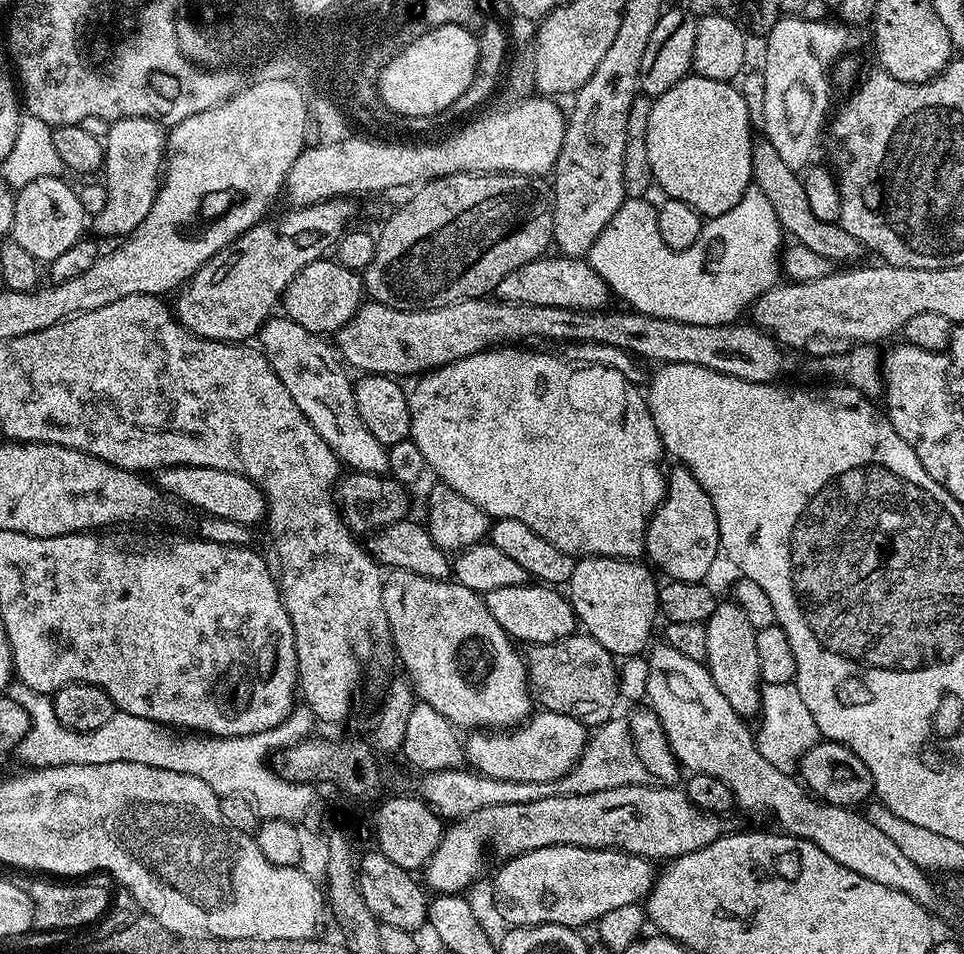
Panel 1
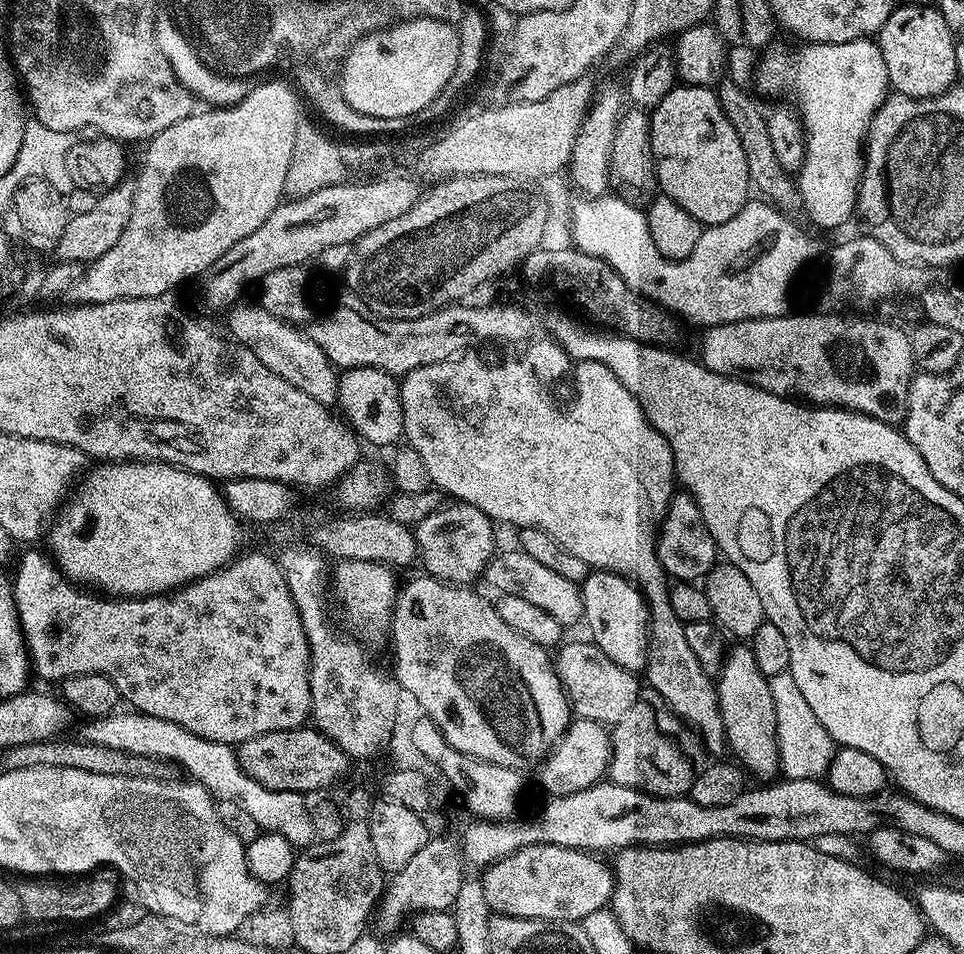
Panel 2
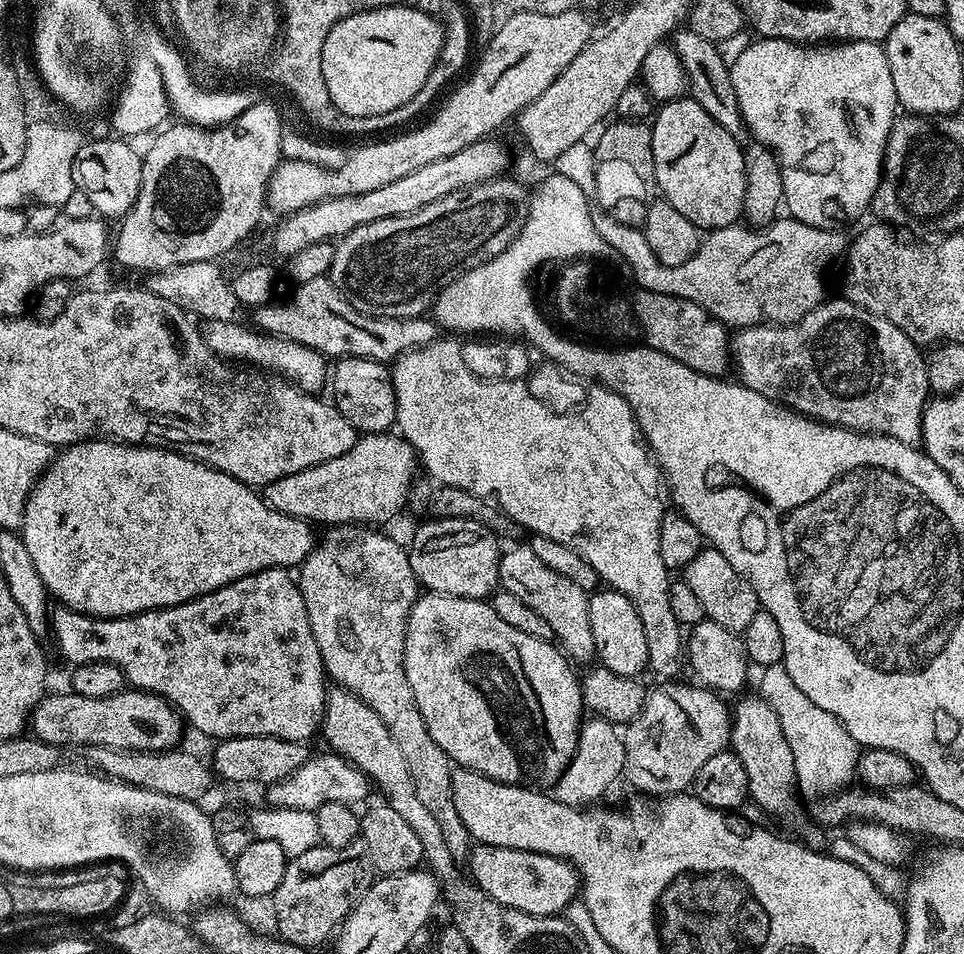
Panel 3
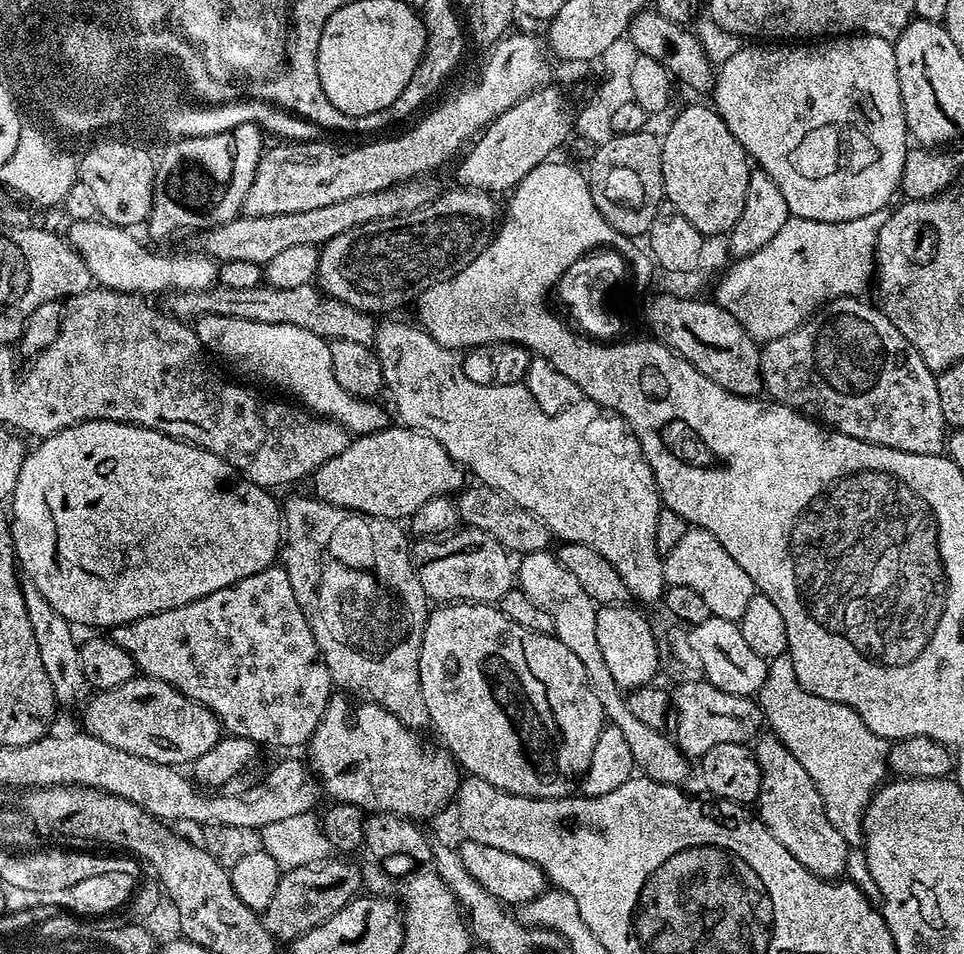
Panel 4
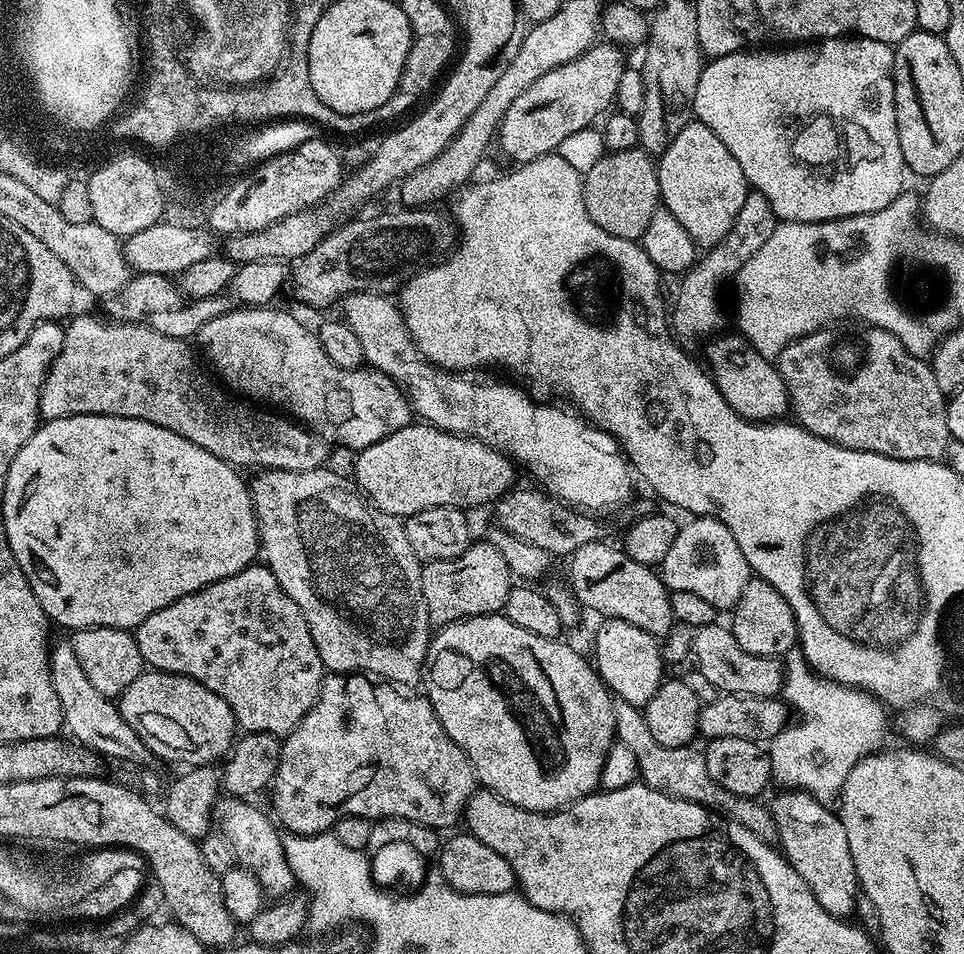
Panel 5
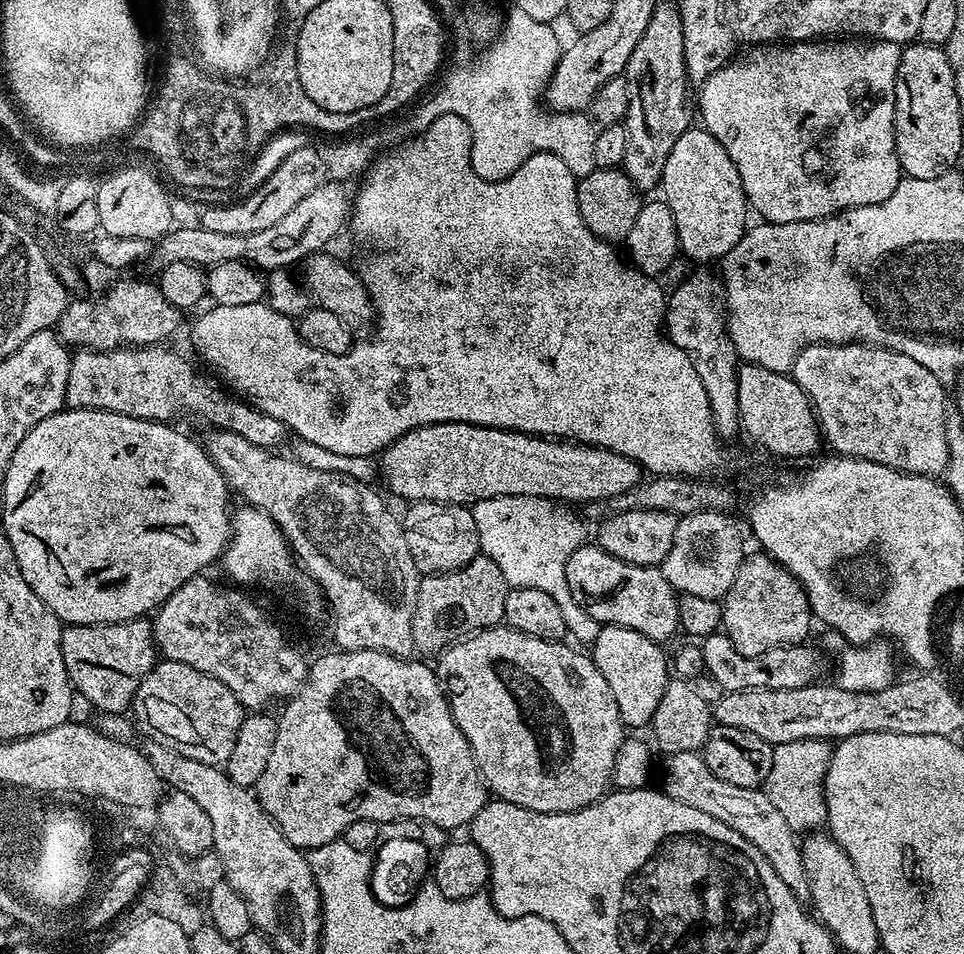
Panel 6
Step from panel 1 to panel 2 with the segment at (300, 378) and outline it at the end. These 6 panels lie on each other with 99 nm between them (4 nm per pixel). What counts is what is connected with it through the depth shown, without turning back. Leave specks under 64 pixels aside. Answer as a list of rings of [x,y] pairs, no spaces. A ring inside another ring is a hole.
[[[240,302],[227,313],[228,324],[232,327],[231,339],[238,344],[244,344],[262,366],[274,370],[278,378],[286,378],[290,386],[298,386],[314,398],[314,402],[329,406],[337,403],[336,391],[338,390],[338,369],[336,365],[322,354],[320,347],[308,337],[307,331],[301,330],[295,324],[287,324],[285,320],[274,318],[259,302],[244,304]]]

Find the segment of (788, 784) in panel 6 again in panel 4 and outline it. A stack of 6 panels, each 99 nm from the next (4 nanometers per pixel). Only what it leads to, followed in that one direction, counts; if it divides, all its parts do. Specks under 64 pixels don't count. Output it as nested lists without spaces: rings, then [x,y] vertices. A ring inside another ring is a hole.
[[[787,654],[768,661],[766,682],[758,693],[763,719],[770,725],[771,735],[777,736],[802,762],[806,774],[814,778],[814,786],[824,803],[826,818],[840,829],[849,846],[864,843],[864,814],[872,793],[880,787],[888,772],[889,741],[883,740],[850,706],[830,702],[810,694],[798,682],[794,666]]]

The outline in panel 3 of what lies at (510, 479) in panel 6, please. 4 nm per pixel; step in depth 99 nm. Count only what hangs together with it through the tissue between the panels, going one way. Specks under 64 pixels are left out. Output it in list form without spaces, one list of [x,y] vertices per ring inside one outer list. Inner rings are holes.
[[[391,431],[370,432],[356,439],[354,446],[338,458],[263,485],[262,495],[274,510],[316,526],[384,526],[403,510],[416,468],[418,472],[416,450],[403,436]]]

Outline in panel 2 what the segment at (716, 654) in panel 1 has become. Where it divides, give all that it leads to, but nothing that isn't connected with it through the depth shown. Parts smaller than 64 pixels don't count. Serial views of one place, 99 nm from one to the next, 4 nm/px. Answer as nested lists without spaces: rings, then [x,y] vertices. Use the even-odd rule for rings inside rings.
[[[744,642],[737,644],[740,644],[737,648],[732,648],[729,652],[727,649],[714,680],[722,714],[724,739],[730,752],[732,748],[733,754],[737,756],[735,759],[749,773],[752,771],[760,779],[757,781],[772,782],[780,772],[780,755],[776,737],[774,698],[770,698],[768,685],[769,677],[764,676],[762,670],[758,670],[758,662],[754,662],[751,647]]]

